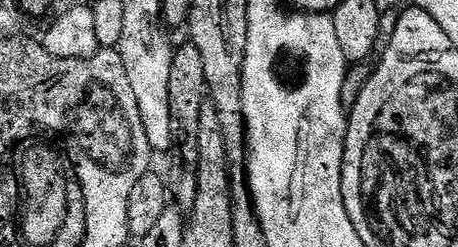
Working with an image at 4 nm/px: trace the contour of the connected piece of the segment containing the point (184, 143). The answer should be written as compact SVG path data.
M189 44L180 45L172 56L172 73L168 79L168 109L172 144L168 151L170 167L164 170L164 181L168 198L178 210L188 212L196 202L196 176L200 156L197 133L200 124L202 105L208 100L206 81L204 80L204 60L200 57L200 48Z

